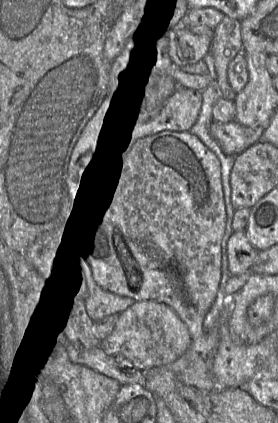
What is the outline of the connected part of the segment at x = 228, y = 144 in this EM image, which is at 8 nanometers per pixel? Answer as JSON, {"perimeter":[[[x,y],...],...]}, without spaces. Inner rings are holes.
{"perimeter":[[[236,120],[221,123],[212,121],[210,125],[212,137],[228,156],[237,156],[257,142],[255,133]]]}

